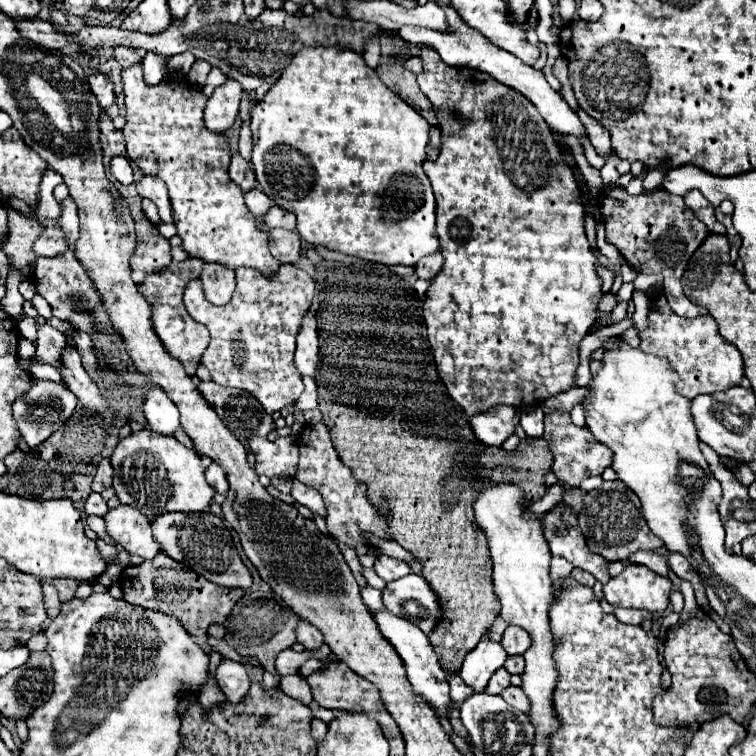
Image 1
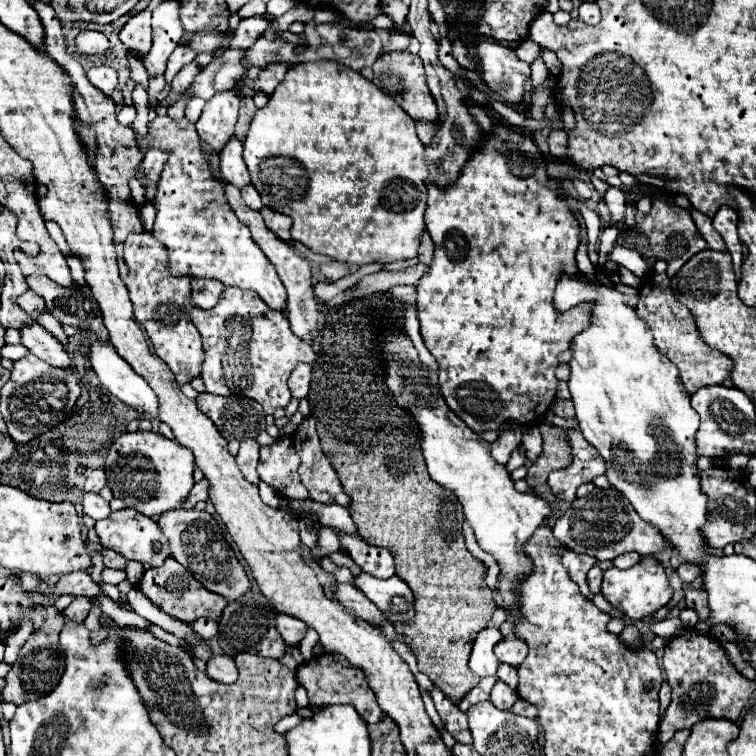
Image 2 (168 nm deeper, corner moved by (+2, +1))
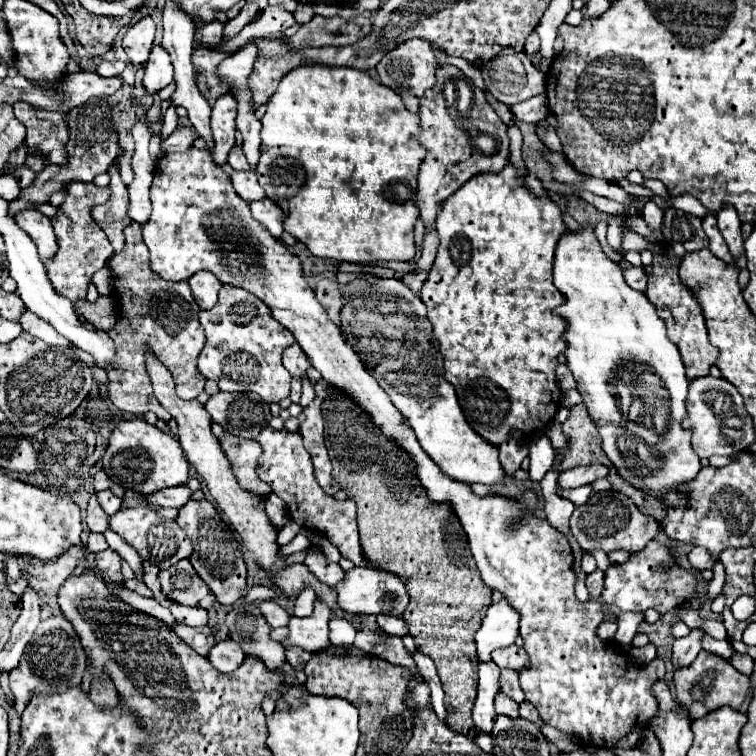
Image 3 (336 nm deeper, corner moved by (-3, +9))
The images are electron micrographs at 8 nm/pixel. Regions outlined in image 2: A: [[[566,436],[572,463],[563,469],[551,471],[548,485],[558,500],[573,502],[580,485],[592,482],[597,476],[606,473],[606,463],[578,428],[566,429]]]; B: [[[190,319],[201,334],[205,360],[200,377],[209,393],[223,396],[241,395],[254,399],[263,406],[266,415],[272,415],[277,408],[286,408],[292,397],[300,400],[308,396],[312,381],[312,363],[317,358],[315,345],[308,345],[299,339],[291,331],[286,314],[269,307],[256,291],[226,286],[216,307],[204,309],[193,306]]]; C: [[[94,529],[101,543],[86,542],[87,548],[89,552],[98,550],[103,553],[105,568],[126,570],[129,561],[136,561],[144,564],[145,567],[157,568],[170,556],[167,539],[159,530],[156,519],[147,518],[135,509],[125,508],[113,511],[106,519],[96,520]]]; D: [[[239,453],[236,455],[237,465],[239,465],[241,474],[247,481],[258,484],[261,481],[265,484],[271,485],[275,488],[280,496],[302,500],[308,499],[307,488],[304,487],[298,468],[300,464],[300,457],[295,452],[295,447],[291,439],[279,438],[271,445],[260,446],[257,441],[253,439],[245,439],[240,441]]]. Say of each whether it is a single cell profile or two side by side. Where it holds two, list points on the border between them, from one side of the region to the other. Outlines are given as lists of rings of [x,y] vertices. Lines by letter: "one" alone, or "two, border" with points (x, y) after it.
A: one
B: two, border (311, 364), (299, 364), (290, 373), (287, 386), (292, 396)
C: two, border (99, 544), (116, 550), (129, 560)
D: two, border (260, 446), (255, 469), (261, 480)

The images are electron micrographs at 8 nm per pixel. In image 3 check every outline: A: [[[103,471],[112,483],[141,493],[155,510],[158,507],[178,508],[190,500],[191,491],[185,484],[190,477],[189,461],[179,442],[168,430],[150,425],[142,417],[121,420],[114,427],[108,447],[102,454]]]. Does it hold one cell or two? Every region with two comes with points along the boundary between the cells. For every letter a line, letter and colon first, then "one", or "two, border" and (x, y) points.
A: two, border (185, 484), (168, 486), (143, 495)

